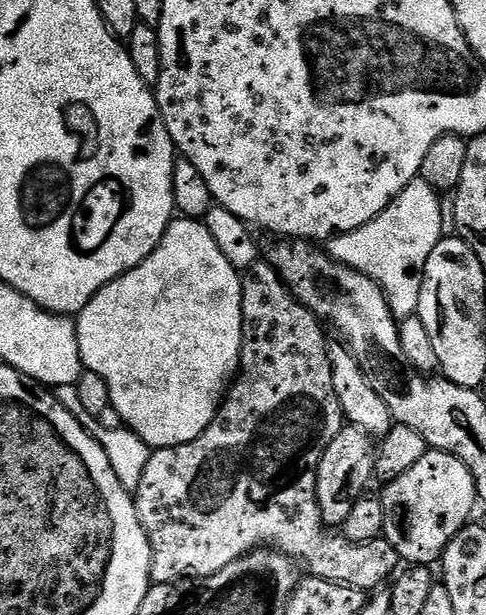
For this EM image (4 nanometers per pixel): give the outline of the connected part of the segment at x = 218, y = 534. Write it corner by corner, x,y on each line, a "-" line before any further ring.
266,259
256,260
253,266
249,266
242,273
241,279
243,281
243,348
239,351
239,371
230,385
223,403
219,405
219,413
197,438
193,438
193,442
185,442
172,448
154,449
141,476
140,485
133,491
135,509
151,543
151,579
156,584
172,584
184,578
217,574
217,570
225,570
225,566
229,566
229,562
241,559
245,553
254,552
256,548
270,546
291,557
304,569
307,567
311,571
308,573
316,580
337,582
345,586
353,586
368,594
374,593
376,590
382,589
400,571
401,561
397,550
385,538
370,540
364,544
354,544
346,536
332,530
323,520
319,509
317,478
319,477
321,458
325,454
329,442
333,442
333,438
337,438
337,434
345,427
345,417
337,402
337,394
333,390
329,339
327,340
326,334
323,333
324,325
319,317
314,316
287,289
287,283
280,278
277,270
272,264
267,263

